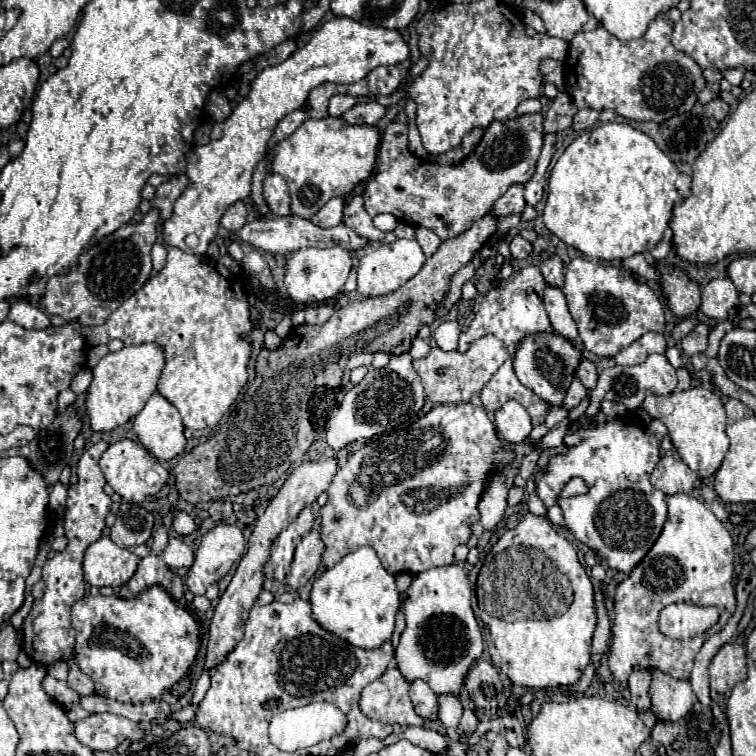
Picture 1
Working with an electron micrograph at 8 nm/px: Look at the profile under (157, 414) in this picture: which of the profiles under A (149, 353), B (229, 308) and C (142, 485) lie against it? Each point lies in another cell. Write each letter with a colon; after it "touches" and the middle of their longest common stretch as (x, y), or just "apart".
A: touches (144, 405)
B: touches (174, 406)
C: touches (147, 449)

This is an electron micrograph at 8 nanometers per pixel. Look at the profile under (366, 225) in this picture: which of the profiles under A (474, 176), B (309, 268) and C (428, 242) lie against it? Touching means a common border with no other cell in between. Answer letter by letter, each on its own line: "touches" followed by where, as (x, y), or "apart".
A: touches (363, 205)
B: apart
C: apart

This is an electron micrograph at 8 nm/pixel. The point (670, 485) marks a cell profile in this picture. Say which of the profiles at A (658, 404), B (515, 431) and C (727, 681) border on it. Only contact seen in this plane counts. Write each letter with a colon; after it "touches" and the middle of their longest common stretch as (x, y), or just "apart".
A: touches (687, 466)
B: apart
C: apart

